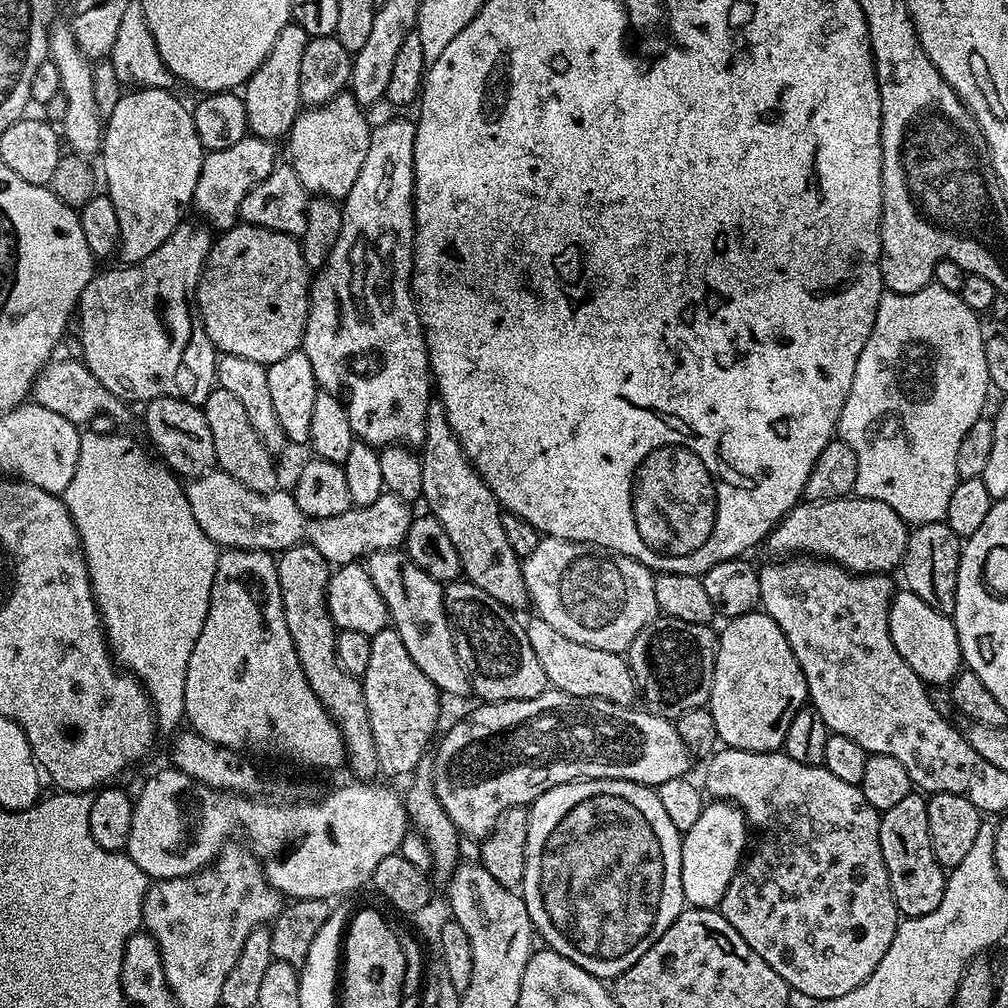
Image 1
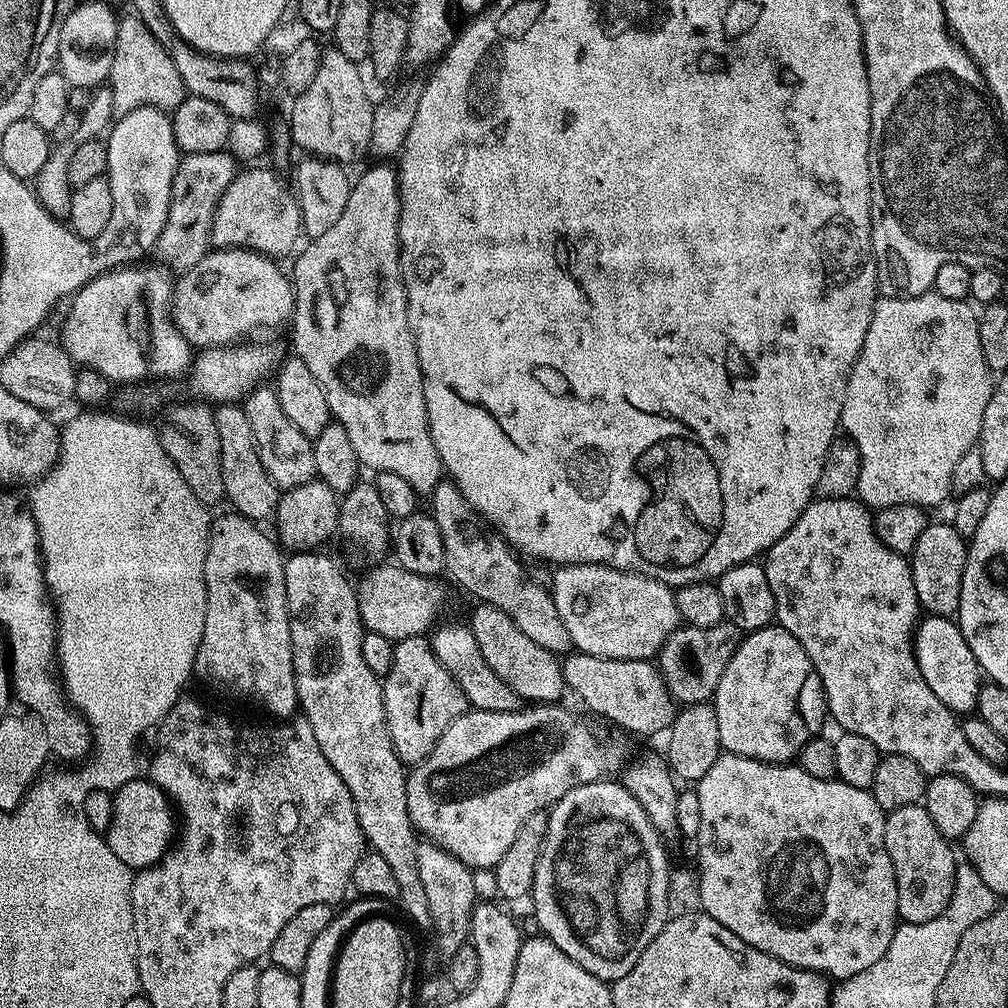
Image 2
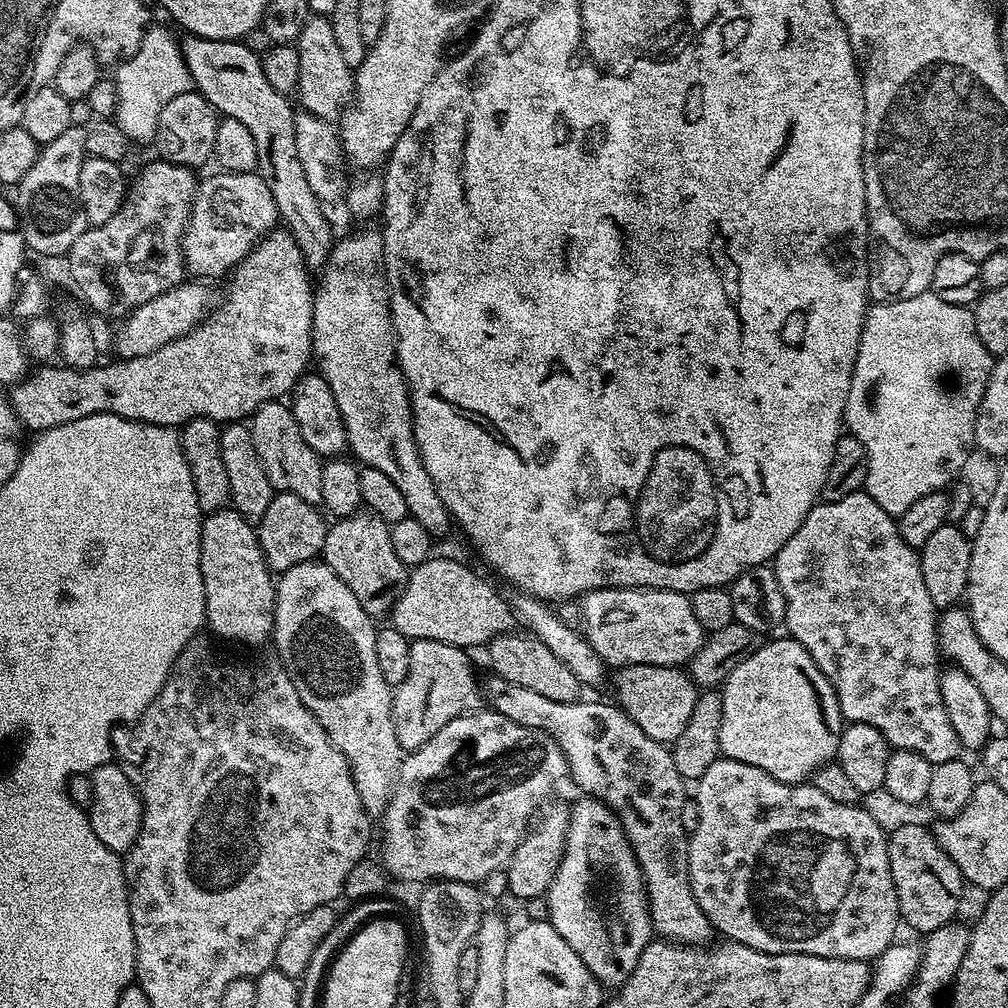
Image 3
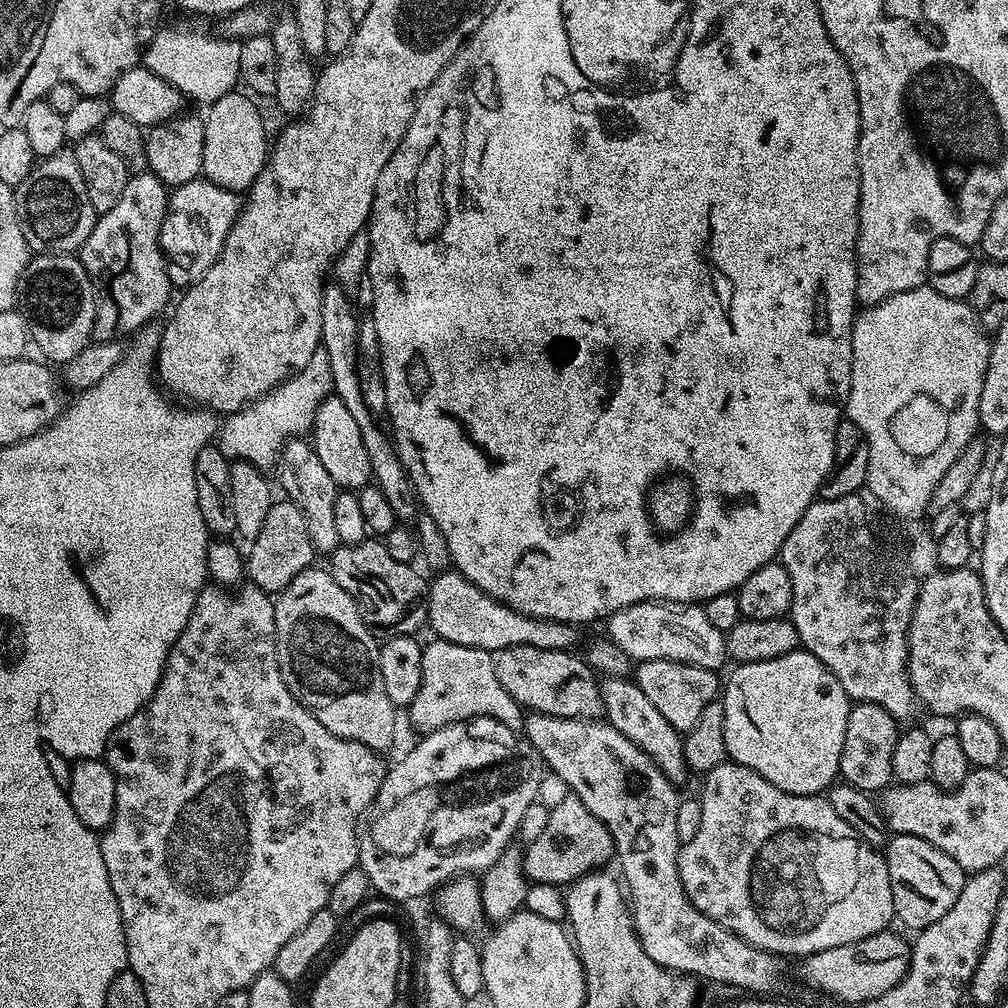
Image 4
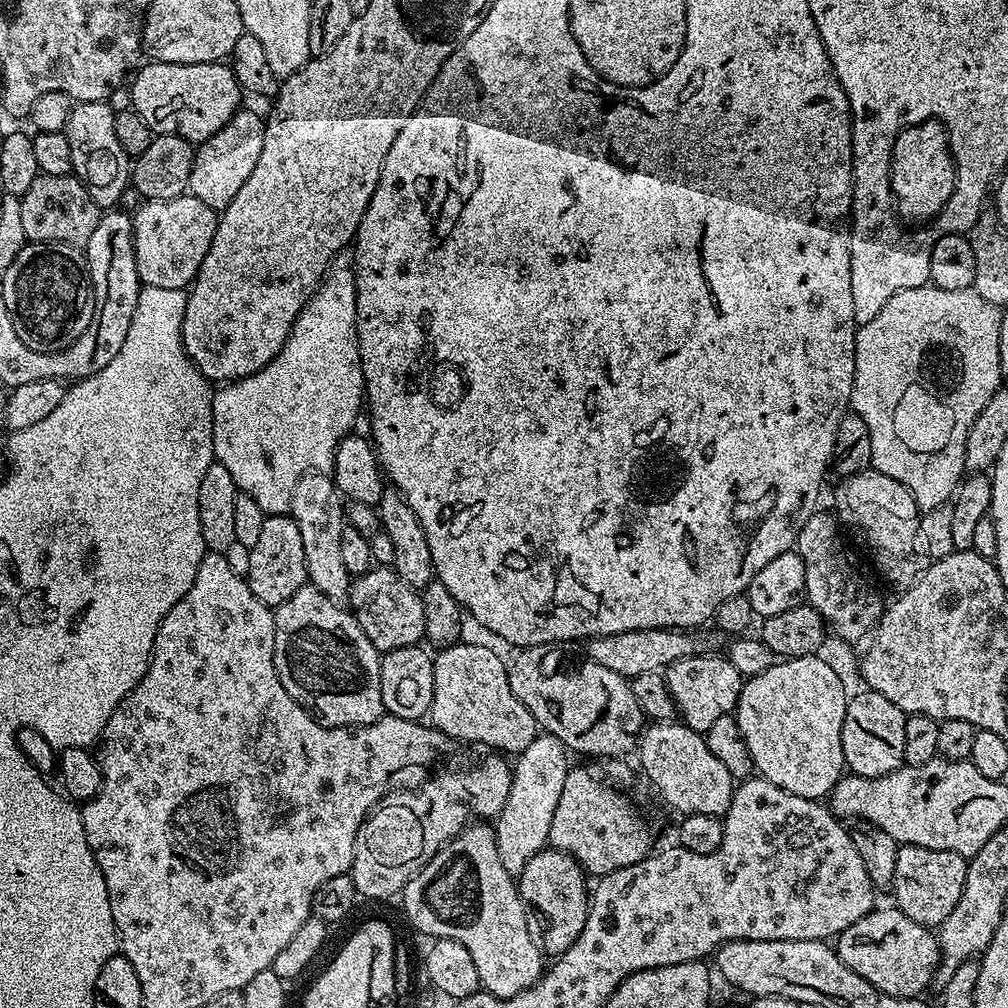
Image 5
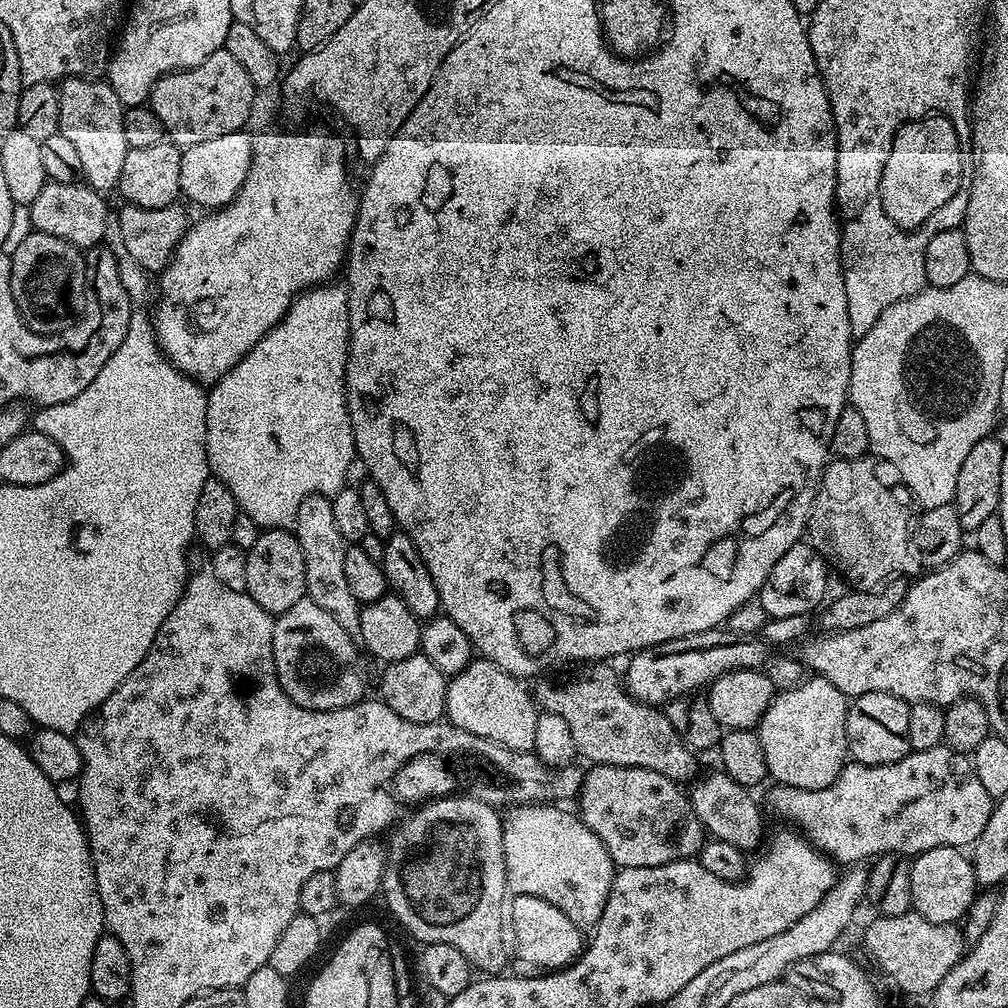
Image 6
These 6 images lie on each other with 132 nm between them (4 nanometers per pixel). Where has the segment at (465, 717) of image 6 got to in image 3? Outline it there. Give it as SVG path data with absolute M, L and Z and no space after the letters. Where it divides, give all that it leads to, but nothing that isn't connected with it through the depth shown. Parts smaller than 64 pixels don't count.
M413 640L410 646L410 668L406 670L406 678L402 678L400 684L395 685L392 694L392 717L394 718L394 734L398 734L398 742L405 753L415 752L446 722L454 718L471 713L479 709L482 704L482 688L476 684L476 672L472 669L472 660L465 649L458 646L450 646L446 642L434 642L433 640Z

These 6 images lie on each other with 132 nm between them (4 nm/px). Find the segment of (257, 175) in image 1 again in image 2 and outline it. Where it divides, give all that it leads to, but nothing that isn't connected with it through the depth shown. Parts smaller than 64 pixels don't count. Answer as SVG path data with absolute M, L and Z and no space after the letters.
M227 150L210 154L184 154L179 157L165 228L155 245L155 251L160 252L159 259L173 273L183 274L198 266L198 262L202 262L202 258L213 247L214 210L222 194L226 194L226 186L234 182L237 171L238 161Z

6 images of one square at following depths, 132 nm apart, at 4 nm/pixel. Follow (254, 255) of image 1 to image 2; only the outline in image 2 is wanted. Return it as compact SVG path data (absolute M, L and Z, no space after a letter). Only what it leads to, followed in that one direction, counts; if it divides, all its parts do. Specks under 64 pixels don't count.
M213 247L190 271L183 273L175 281L172 293L172 320L176 329L186 338L193 349L227 348L247 341L255 332L263 328L280 328L289 323L296 308L296 293L289 273L279 268L271 256L264 256L250 247L217 248Z

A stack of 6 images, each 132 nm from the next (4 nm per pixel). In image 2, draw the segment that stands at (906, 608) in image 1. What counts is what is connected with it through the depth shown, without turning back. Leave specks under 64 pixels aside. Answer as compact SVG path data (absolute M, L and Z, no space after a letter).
M925 615L917 623L912 638L912 653L916 655L916 665L922 678L926 678L926 686L934 690L942 706L957 714L975 713L982 673L970 646L966 646L966 638L955 619Z

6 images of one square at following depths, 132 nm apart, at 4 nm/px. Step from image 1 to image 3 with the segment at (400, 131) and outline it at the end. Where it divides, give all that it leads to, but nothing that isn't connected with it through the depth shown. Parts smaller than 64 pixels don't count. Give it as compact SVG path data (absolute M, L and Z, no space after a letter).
M372 226L361 227L364 228L361 232L352 232L349 236L342 237L341 240L339 237L339 239L333 243L330 258L324 264L323 268L319 269L318 276L320 276L320 281L318 279L315 281L312 294L312 354L314 364L320 375L326 378L326 382L334 394L334 402L338 402L338 410L342 414L342 422L348 435L348 448L350 452L353 452L351 455L355 457L361 465L373 468L374 470L382 470L382 474L389 476L390 479L394 481L394 486L398 486L398 490L402 490L402 495L406 498L408 515L413 516L418 522L422 522L422 526L426 528L432 537L440 538L440 535L447 530L448 524L450 528L450 517L446 506L442 502L442 498L438 498L438 490L434 486L434 482L430 482L430 474L426 474L426 466L422 466L422 458L420 457L420 451L414 438L414 430L412 429L412 403L408 397L408 383L404 380L400 363L396 360L396 332L392 328L392 314L388 311L388 289L384 282L384 269L382 267L384 263L384 237L379 227L368 227Z

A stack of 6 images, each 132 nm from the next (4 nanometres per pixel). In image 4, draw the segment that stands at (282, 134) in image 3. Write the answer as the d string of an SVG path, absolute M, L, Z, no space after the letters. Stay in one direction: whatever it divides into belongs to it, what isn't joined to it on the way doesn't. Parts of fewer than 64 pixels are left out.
M335 282L325 283L322 294L322 334L320 342L326 354L326 362L330 362L330 378L332 379L332 392L350 410L354 422L358 422L358 431L362 433L362 442L366 446L366 455L370 457L372 479L386 494L386 499L394 509L397 521L412 522L418 515L418 501L416 492L412 488L410 478L402 466L400 456L396 452L395 443L389 433L380 429L377 413L373 412L364 400L364 385L360 376L360 348L358 345L358 319L352 313L348 302L348 295L343 285Z

